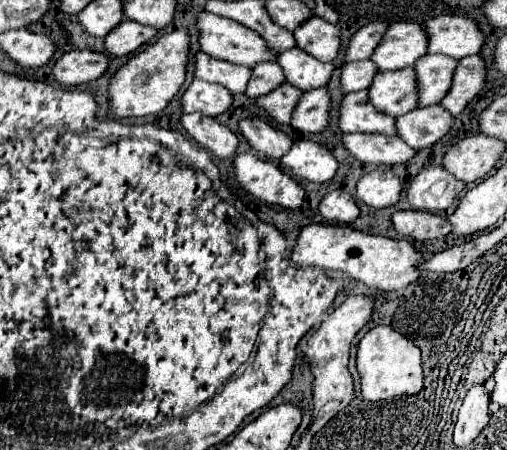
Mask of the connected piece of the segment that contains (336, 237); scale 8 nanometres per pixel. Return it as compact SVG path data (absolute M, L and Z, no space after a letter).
M312 223L312 225L306 225L302 231L300 231L300 237L298 237L298 245L292 253L292 261L300 267L304 265L310 265L310 267L324 267L324 269L334 269L334 271L344 271L348 273L350 277L366 283L368 287L376 287L380 291L398 291L398 289L404 289L408 287L410 283L414 283L418 277L420 277L420 263L424 261L422 255L414 249L414 245L406 239L388 239L388 237L380 237L380 235L366 235L362 231L354 231L346 225L324 225L324 223Z

